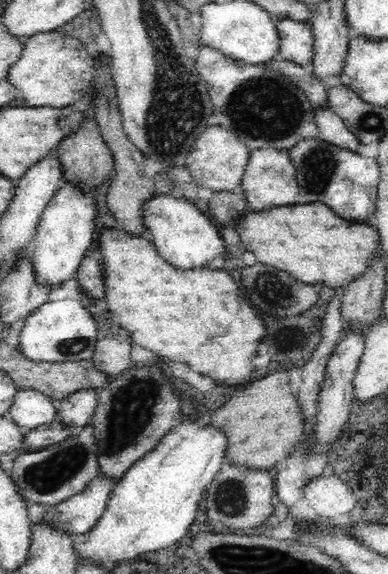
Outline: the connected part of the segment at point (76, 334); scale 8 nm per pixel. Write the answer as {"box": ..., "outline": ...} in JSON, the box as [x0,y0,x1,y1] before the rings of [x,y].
{"box":[19,299,97,362],"outline":[[[76,299],[46,301],[21,322],[19,350],[34,362],[91,360],[97,345],[97,325],[84,303]]]}

